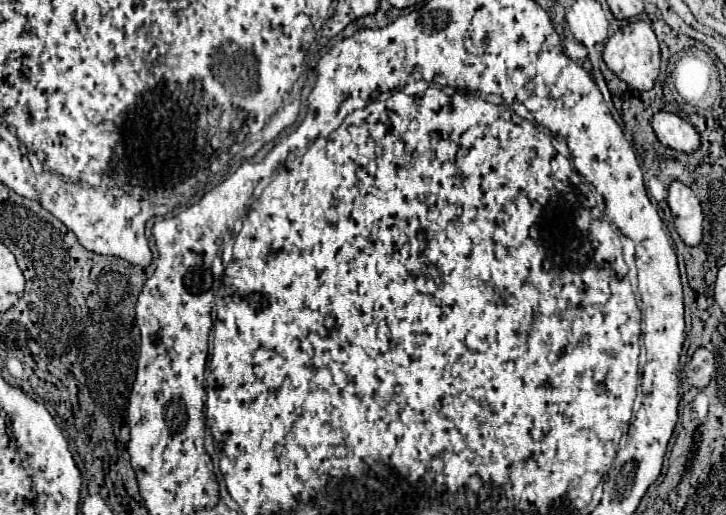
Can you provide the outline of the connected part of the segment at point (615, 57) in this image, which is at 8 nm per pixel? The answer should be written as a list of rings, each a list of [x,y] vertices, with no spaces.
[[[643,20],[629,22],[621,26],[605,44],[603,50],[603,60],[605,64],[631,88],[635,90],[651,90],[655,84],[655,78],[659,76],[659,64],[661,64],[661,52],[659,52],[659,42],[651,30],[651,26]]]

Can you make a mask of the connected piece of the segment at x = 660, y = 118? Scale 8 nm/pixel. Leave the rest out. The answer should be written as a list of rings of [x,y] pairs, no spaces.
[[[661,110],[653,116],[651,122],[653,122],[653,130],[663,146],[669,146],[677,152],[693,154],[701,144],[699,132],[687,120],[679,118],[677,114]]]

